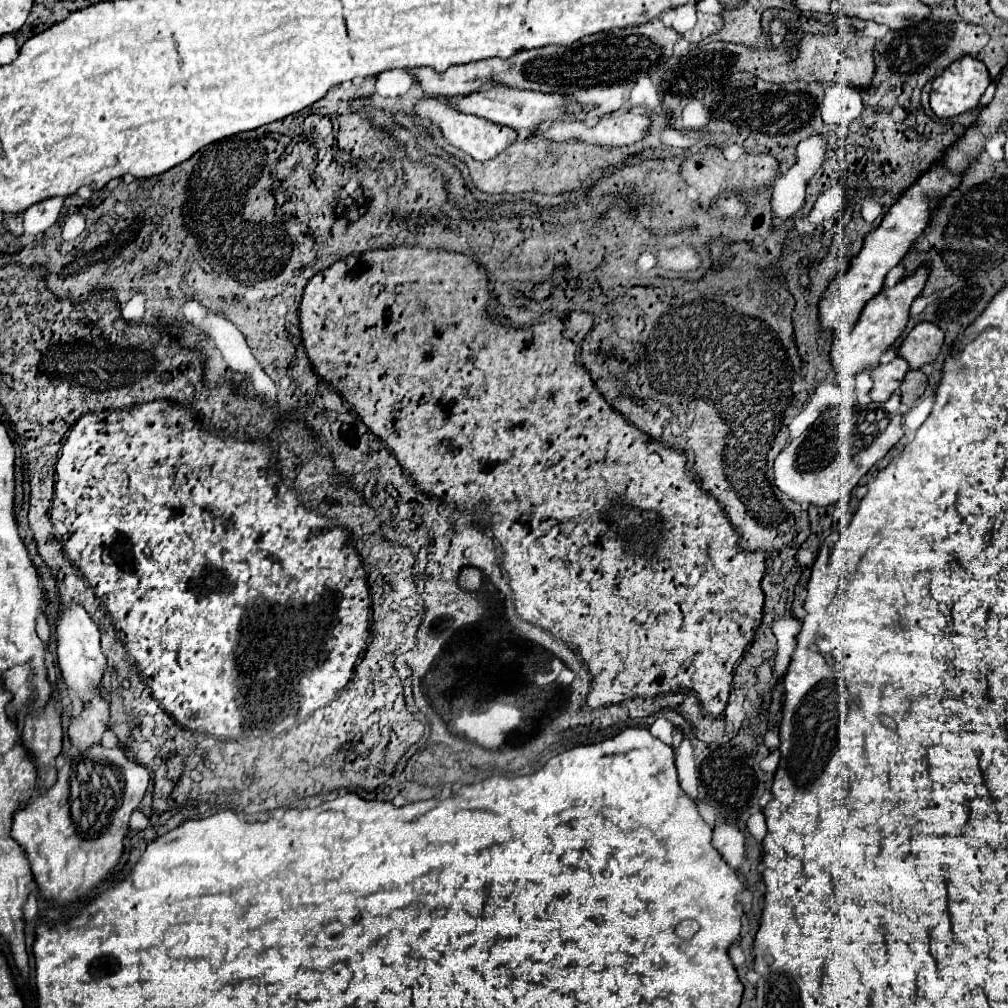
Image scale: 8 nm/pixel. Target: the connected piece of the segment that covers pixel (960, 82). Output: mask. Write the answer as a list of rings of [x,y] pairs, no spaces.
[[[962,56],[954,60],[940,76],[934,78],[930,92],[930,108],[938,118],[952,118],[968,110],[974,110],[978,108],[980,98],[988,88],[988,84],[990,84],[990,74],[988,68],[984,68],[984,62],[972,56]]]

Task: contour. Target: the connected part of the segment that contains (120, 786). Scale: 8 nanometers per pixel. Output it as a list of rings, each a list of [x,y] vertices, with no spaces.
[[[94,744],[86,752],[78,752],[72,746],[66,764],[58,770],[54,786],[40,790],[38,796],[32,796],[24,806],[14,812],[12,838],[24,848],[36,884],[46,898],[72,902],[90,892],[112,872],[124,850],[122,838],[128,832],[128,818],[132,810],[140,804],[148,786],[148,778],[148,770],[128,760],[122,746],[104,748],[102,744]]]

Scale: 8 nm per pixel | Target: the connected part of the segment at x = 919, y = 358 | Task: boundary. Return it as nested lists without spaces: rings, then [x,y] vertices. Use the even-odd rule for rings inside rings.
[[[920,322],[908,336],[902,340],[896,354],[904,358],[910,368],[922,368],[936,360],[940,348],[944,344],[944,332],[932,322]]]

